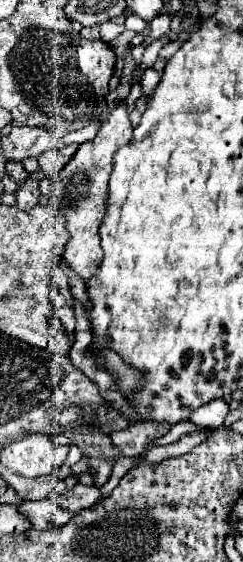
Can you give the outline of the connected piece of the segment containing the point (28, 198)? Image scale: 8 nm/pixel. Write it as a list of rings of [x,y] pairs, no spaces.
[[[31,178],[25,180],[25,184],[21,188],[17,188],[17,208],[19,210],[31,210],[39,204],[39,190],[37,190],[37,182],[33,182]]]

